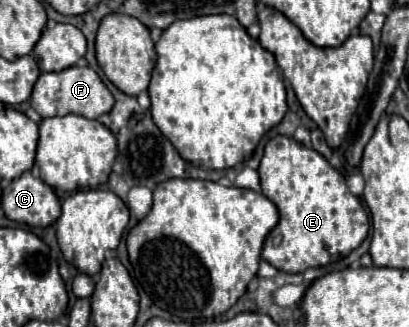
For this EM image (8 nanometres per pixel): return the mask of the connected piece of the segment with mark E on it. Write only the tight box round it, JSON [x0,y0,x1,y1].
[259,135,369,273]

